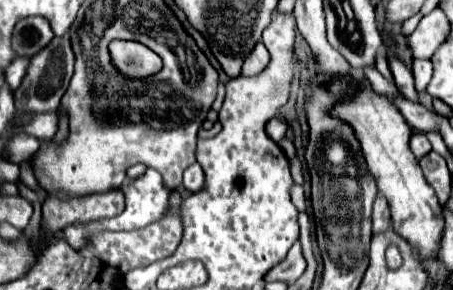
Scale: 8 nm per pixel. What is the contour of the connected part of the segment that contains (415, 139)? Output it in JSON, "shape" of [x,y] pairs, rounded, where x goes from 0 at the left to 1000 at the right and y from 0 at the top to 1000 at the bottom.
{"shape":[[[934,452],[907,466],[907,521],[912,521],[912,534],[916,534],[921,548],[934,541],[934,534],[943,534],[943,528],[951,521],[951,493],[947,493],[947,479],[938,472]]]}

